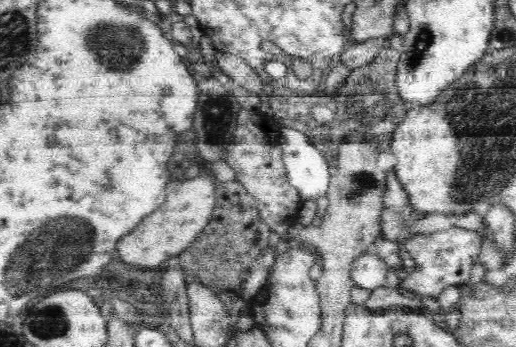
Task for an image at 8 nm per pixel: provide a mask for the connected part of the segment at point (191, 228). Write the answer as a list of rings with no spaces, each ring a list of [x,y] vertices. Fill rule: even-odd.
[[[207,169],[194,179],[186,181],[178,181],[178,183],[169,183],[166,185],[166,199],[164,203],[155,209],[149,216],[140,220],[140,223],[134,227],[130,234],[122,237],[117,244],[117,250],[123,262],[140,265],[140,267],[156,267],[160,263],[172,262],[174,258],[183,253],[192,243],[202,234],[202,229],[206,229],[210,217],[212,217],[213,209],[216,205],[216,187],[217,180]]]

